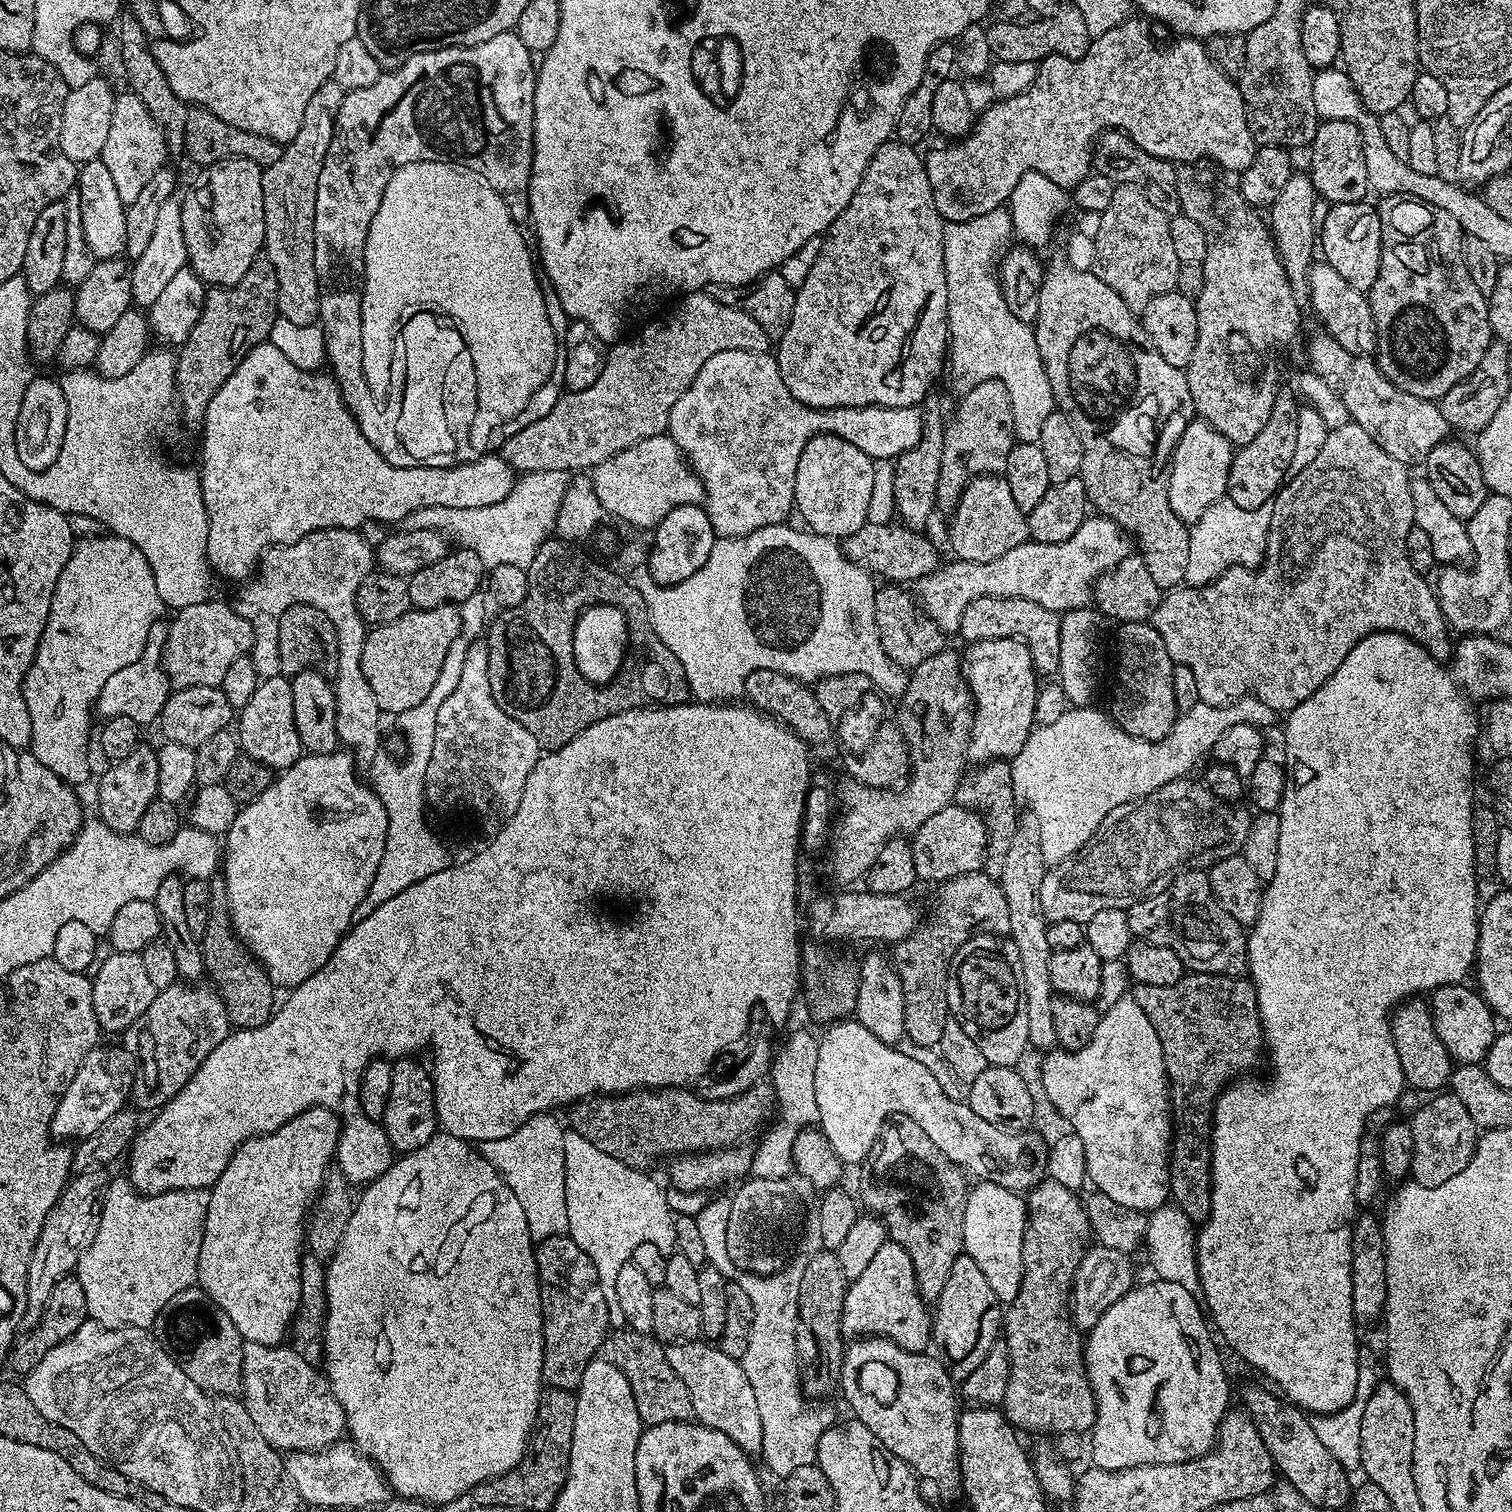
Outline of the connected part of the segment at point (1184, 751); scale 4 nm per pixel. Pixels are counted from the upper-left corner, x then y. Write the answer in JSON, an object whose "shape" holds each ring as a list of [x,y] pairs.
{"shape":[[[1197,702],[1183,714],[1177,715],[1176,721],[1163,738],[1152,739],[1132,735],[1109,713],[1108,717],[1094,707],[1072,706],[1068,708],[1069,712],[1054,717],[1049,724],[1041,723],[1033,727],[1012,764],[1012,783],[1016,795],[1023,803],[1025,800],[1036,815],[1036,824],[1040,827],[1040,849],[1049,865],[1058,864],[1081,851],[1101,831],[1100,823],[1103,822],[1104,815],[1114,811],[1119,804],[1131,805],[1140,797],[1149,796],[1154,790],[1166,786],[1166,782],[1187,777],[1191,773],[1188,771],[1195,766],[1196,759],[1203,752],[1211,753],[1218,738],[1222,738],[1222,734],[1226,734],[1226,730],[1234,722],[1231,707]]]}

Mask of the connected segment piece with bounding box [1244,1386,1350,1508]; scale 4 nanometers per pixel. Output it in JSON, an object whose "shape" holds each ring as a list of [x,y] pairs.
{"shape":[[[1250,1386],[1244,1392],[1245,1409],[1262,1434],[1277,1469],[1283,1475],[1285,1473],[1285,1477],[1296,1484],[1301,1492],[1327,1492],[1332,1496],[1334,1507],[1340,1508],[1343,1504],[1345,1507],[1350,1500],[1350,1484],[1348,1488],[1348,1476],[1340,1465],[1341,1459],[1333,1456],[1321,1443],[1312,1428],[1309,1415],[1302,1408],[1291,1402],[1285,1404],[1279,1395],[1276,1396],[1260,1386]]]}

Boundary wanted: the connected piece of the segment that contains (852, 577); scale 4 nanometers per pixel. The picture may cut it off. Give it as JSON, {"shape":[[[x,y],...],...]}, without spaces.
{"shape":[[[787,523],[775,524],[774,527],[766,527],[756,530],[749,536],[741,536],[738,540],[719,539],[710,550],[710,558],[706,558],[706,566],[698,570],[686,582],[678,582],[674,586],[665,588],[653,584],[651,576],[641,574],[635,577],[636,588],[645,598],[645,606],[648,608],[649,621],[652,623],[654,634],[658,636],[670,648],[671,653],[681,662],[685,676],[688,679],[691,695],[700,702],[724,702],[737,692],[744,691],[744,679],[754,670],[778,670],[788,676],[807,678],[815,682],[826,676],[841,676],[842,674],[866,674],[872,679],[877,689],[885,693],[903,693],[906,688],[906,676],[888,659],[886,650],[882,650],[880,631],[876,628],[876,594],[877,581],[871,572],[865,570],[860,564],[856,564],[848,556],[845,556],[843,547],[835,539],[828,536],[820,536],[811,530],[799,532],[796,528],[788,528]]]}

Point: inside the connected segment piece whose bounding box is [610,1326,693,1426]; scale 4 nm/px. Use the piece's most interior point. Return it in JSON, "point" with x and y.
{"point":[661,1396]}

